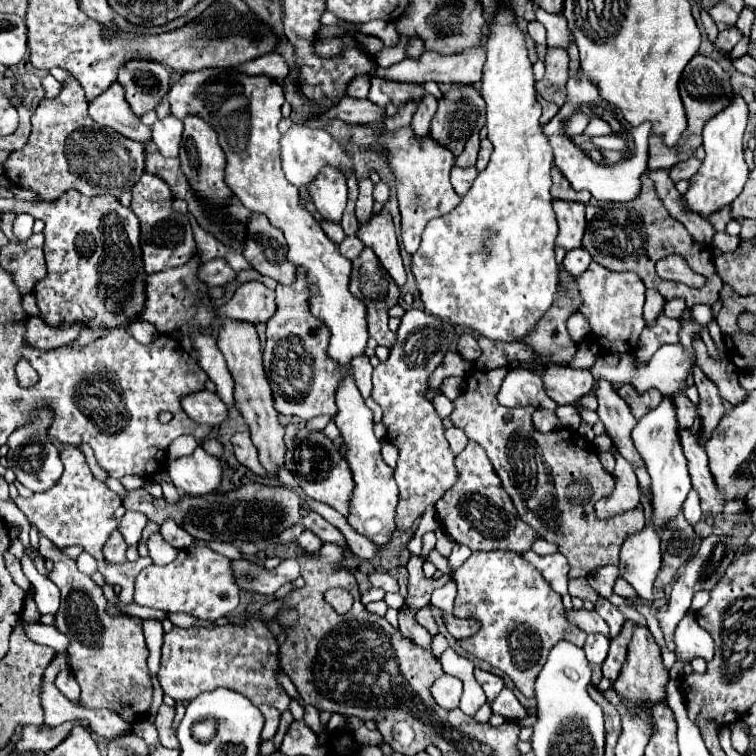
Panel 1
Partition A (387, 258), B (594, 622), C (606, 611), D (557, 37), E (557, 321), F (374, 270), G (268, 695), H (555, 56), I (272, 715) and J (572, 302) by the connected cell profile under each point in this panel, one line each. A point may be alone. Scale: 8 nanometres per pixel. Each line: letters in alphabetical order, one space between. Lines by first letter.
A
B
C
D
E J
F
G
H
I

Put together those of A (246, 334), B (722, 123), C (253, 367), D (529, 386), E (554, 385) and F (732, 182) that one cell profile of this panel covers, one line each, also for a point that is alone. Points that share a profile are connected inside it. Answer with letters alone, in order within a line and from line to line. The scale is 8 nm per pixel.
A C
B F
D
E

